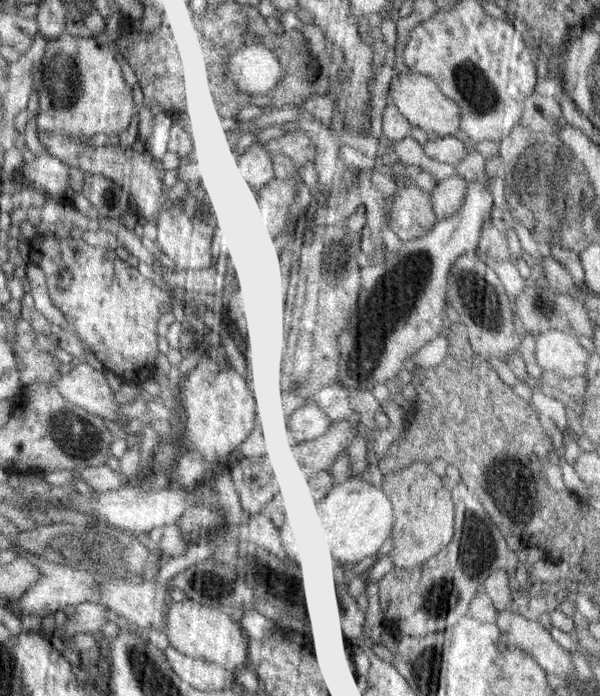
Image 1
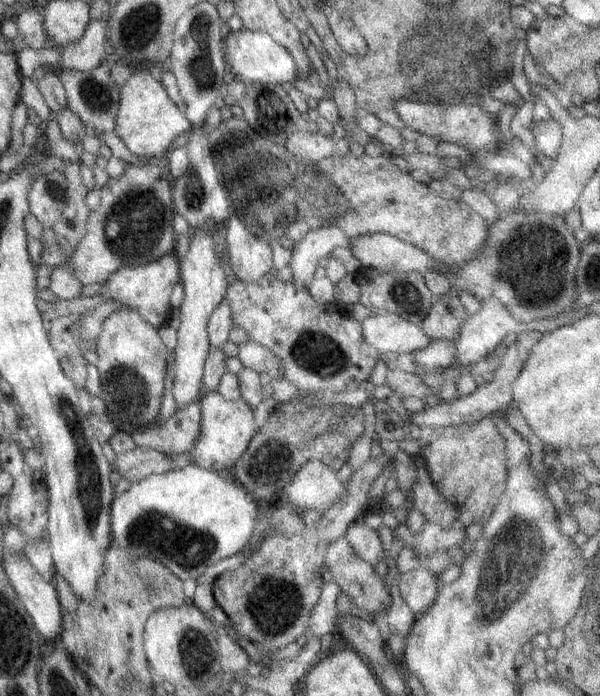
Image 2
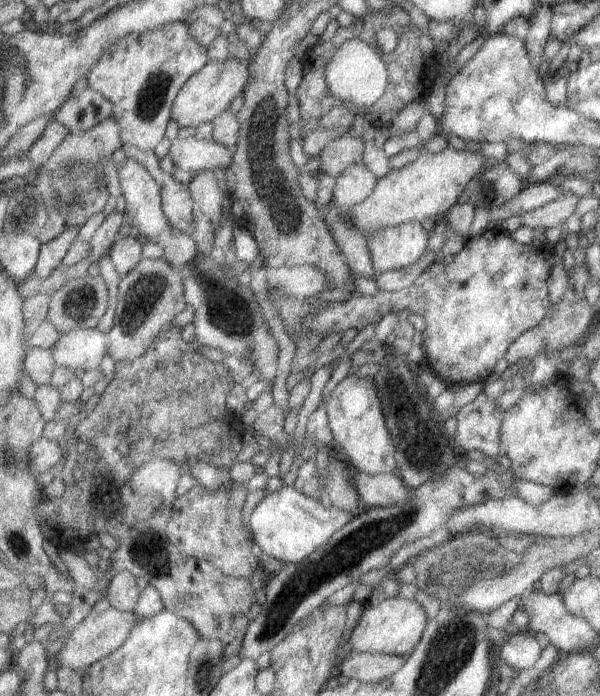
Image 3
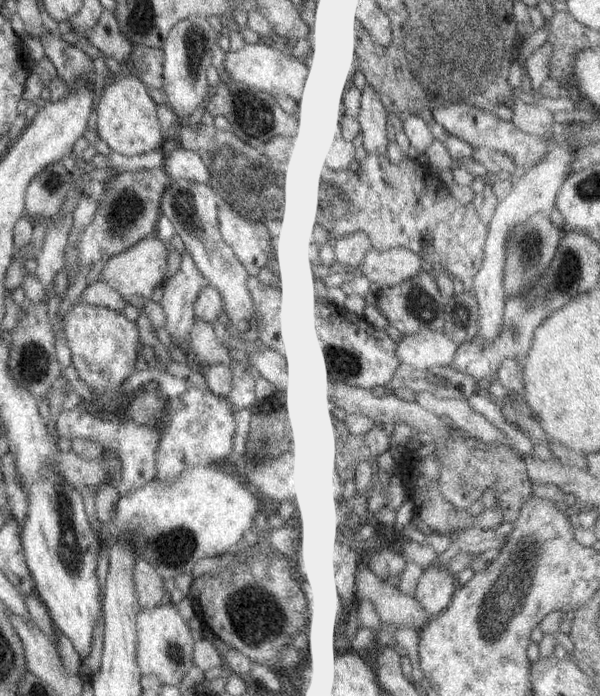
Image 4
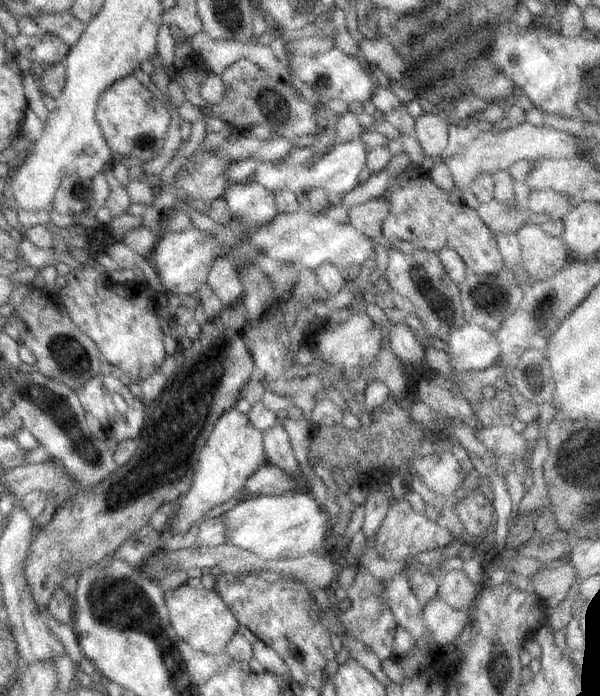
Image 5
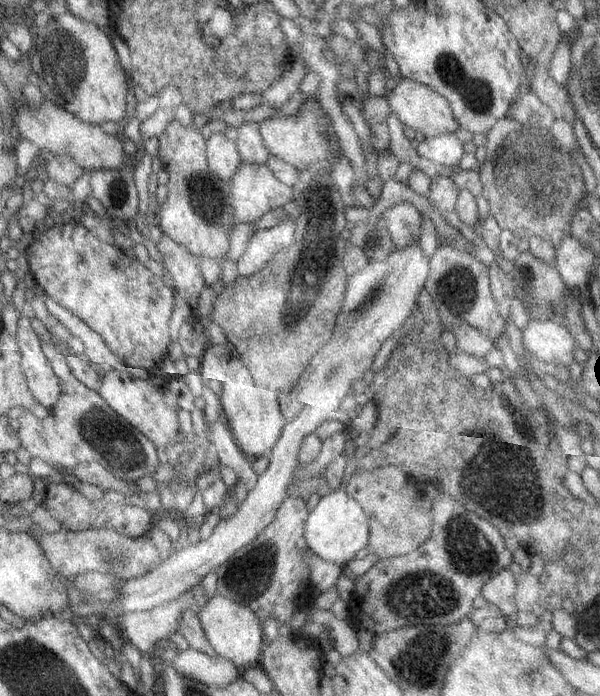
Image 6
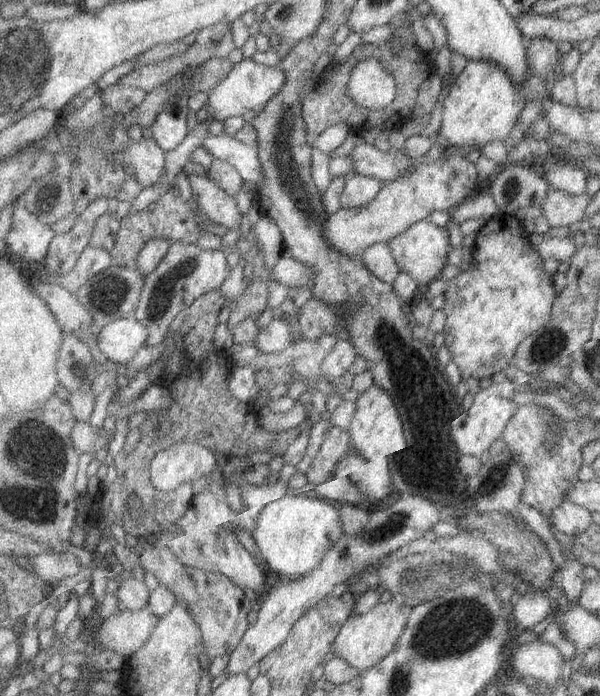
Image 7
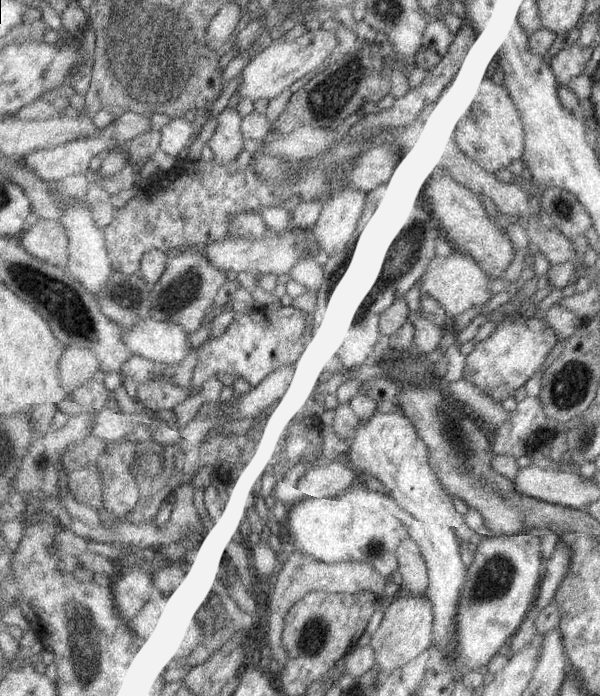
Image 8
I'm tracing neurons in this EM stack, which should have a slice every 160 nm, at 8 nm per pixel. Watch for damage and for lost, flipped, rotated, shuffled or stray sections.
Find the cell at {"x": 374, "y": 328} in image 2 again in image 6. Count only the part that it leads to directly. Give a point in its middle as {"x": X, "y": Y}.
{"x": 553, "y": 345}

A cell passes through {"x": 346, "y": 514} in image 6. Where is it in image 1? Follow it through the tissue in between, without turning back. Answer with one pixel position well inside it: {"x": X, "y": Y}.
{"x": 354, "y": 523}

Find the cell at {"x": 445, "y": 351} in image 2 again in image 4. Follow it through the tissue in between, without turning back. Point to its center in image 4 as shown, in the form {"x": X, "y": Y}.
{"x": 578, "y": 261}

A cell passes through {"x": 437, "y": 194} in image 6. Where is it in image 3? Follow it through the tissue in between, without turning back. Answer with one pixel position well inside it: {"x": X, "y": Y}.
{"x": 176, "y": 199}

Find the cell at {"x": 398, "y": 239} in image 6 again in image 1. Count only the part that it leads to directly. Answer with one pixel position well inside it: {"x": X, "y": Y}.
{"x": 411, "y": 217}

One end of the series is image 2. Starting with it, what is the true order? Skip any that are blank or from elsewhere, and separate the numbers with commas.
2, 4, 8, 5, 7, 3, 1, 6

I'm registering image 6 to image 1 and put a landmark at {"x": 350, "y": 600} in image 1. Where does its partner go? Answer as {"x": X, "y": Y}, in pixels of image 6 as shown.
{"x": 323, "y": 597}

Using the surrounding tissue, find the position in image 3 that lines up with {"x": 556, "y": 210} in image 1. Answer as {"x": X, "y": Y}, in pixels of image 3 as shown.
{"x": 57, "y": 209}

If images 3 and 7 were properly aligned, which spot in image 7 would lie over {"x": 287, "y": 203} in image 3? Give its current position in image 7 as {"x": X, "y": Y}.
{"x": 304, "y": 199}

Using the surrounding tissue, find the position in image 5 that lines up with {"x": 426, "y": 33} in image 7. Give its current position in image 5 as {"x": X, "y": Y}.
{"x": 178, "y": 38}

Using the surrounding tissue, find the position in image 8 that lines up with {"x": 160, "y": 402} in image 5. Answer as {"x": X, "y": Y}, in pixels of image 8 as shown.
{"x": 468, "y": 413}

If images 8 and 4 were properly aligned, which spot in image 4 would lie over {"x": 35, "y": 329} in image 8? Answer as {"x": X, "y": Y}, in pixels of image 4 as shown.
{"x": 557, "y": 343}

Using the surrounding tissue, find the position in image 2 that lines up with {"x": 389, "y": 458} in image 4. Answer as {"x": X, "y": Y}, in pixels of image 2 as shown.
{"x": 387, "y": 450}

